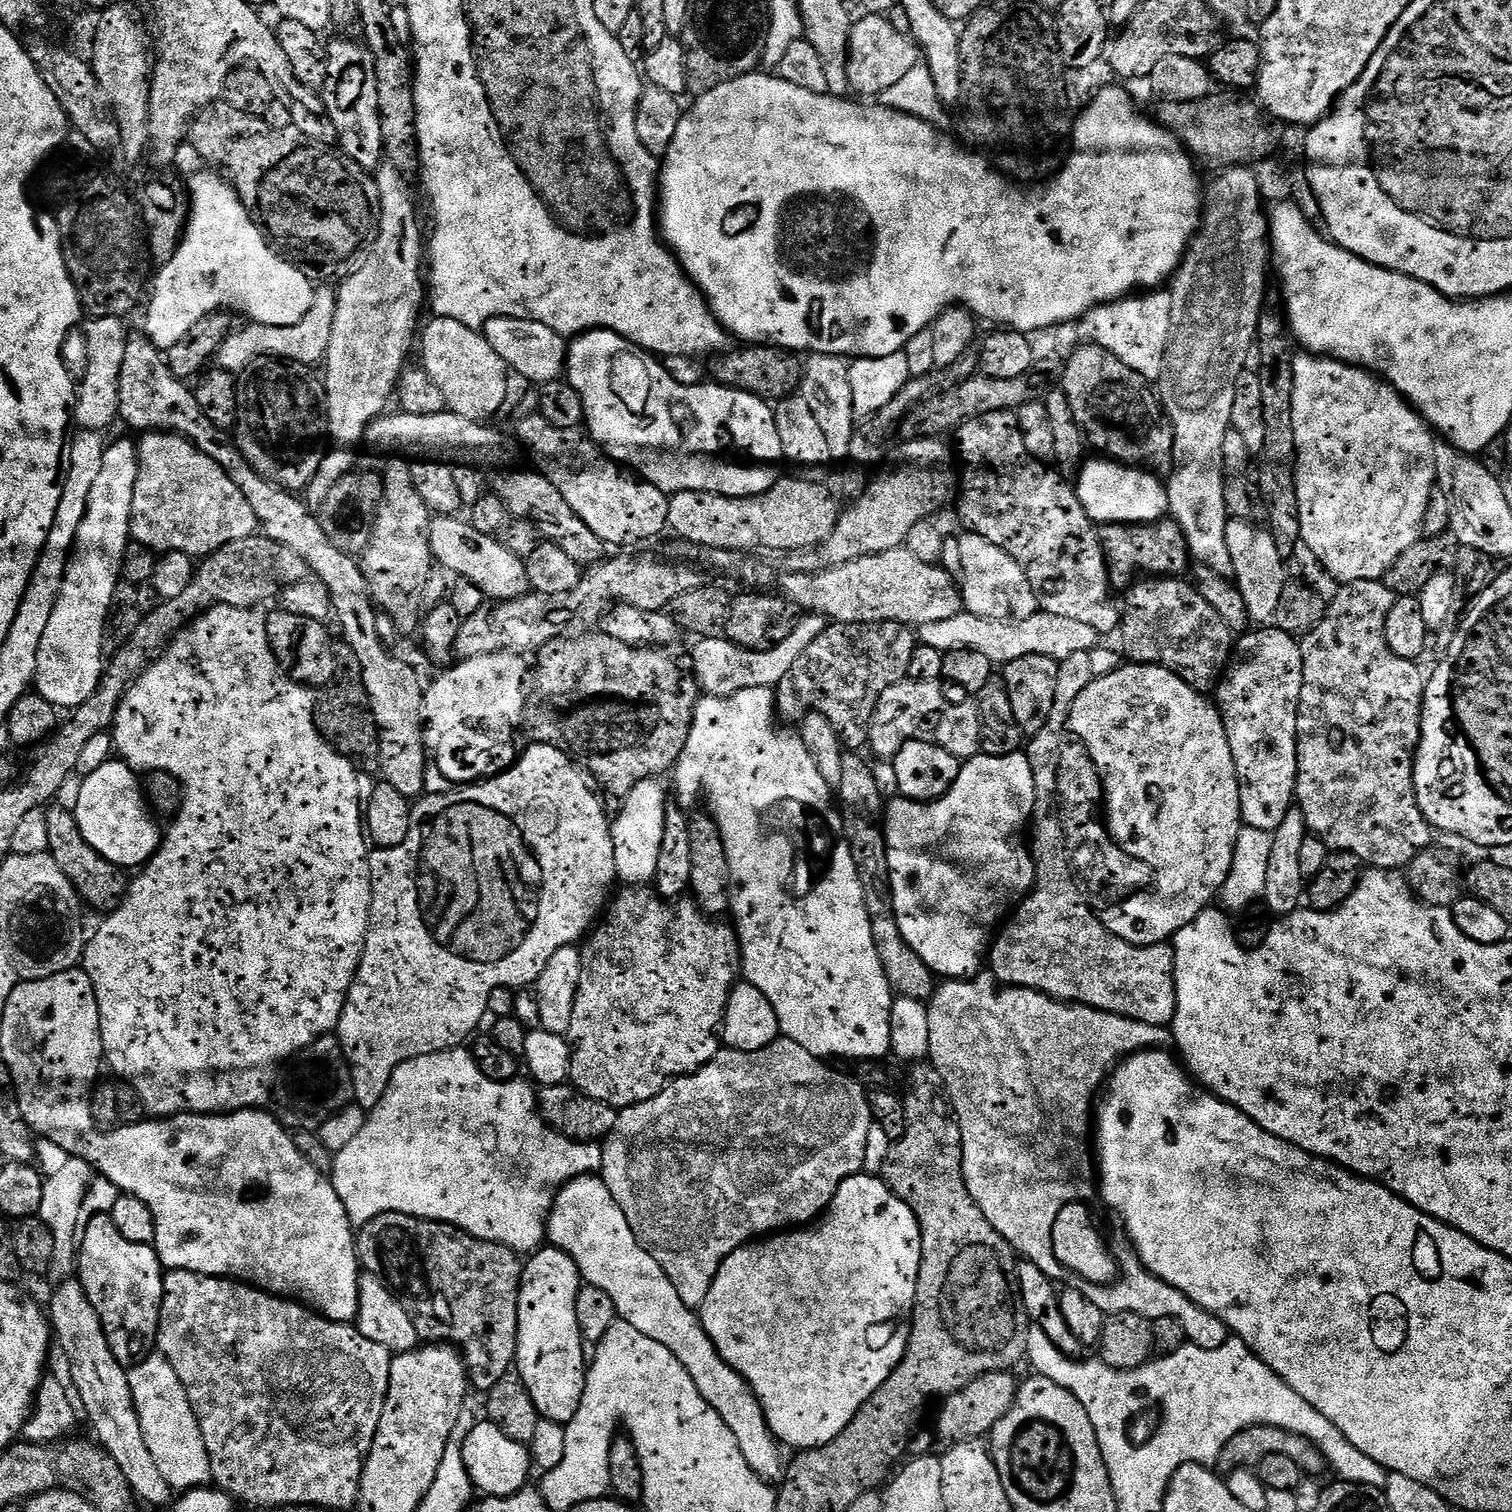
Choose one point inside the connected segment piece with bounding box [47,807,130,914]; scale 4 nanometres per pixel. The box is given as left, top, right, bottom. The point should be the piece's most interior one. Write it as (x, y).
(102, 885)

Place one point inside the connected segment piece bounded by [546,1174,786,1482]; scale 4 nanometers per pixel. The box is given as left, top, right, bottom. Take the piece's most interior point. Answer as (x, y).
(585, 1222)

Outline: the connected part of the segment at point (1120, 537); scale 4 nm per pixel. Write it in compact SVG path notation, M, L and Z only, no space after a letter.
M1171 518L1156 520L1152 524L1106 524L1099 529L1099 533L1113 589L1131 588L1141 574L1148 578L1180 578L1190 565L1188 542L1180 523Z

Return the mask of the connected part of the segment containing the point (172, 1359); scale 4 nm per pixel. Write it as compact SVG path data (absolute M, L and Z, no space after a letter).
M168 1270L164 1274L164 1297L160 1307L160 1328L156 1331L156 1348L159 1355L165 1356L170 1366L174 1366L174 1374L178 1374L186 1390L186 1398L190 1398L190 1406L202 1430L202 1442L206 1442L212 1480L221 1492L228 1493L237 1501L257 1504L260 1508L283 1510L295 1504L313 1504L318 1510L355 1509L356 1499L360 1497L360 1475L376 1437L390 1382L393 1353L386 1346L364 1338L352 1324L328 1320L297 1301L273 1296L271 1292L247 1282L222 1276L203 1276L186 1270Z

